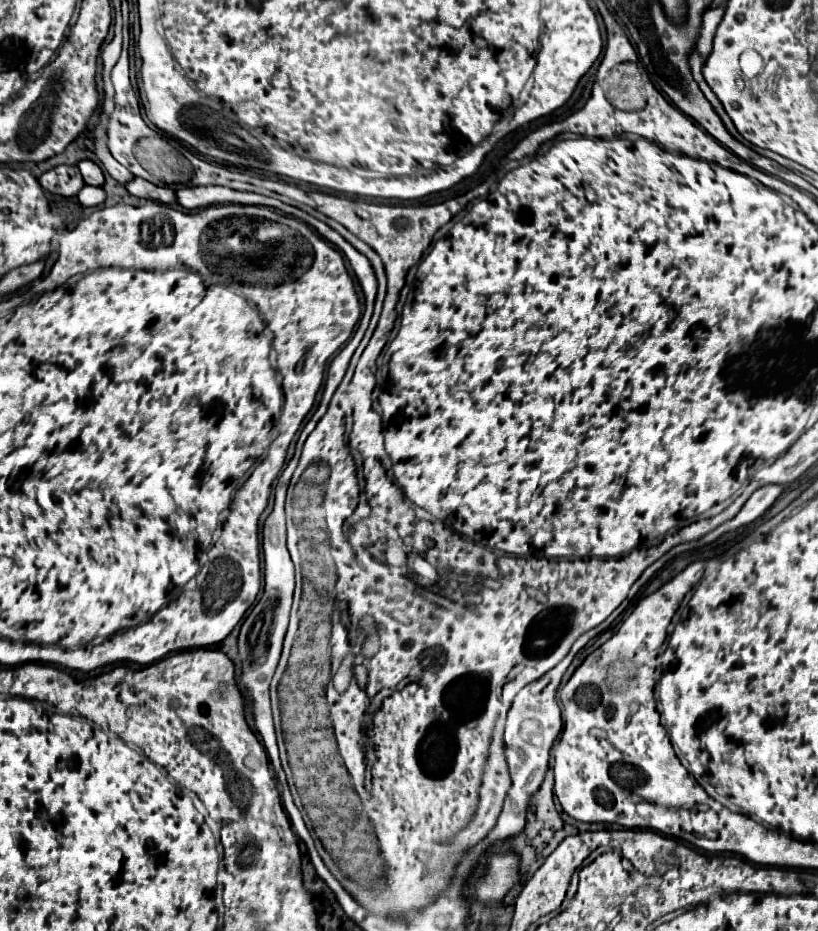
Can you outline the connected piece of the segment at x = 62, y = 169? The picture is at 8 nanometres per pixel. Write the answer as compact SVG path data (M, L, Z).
M65 164L55 166L55 168L47 170L45 174L41 174L39 182L51 194L59 194L65 198L77 196L77 192L85 186L79 168L77 166L65 166Z

